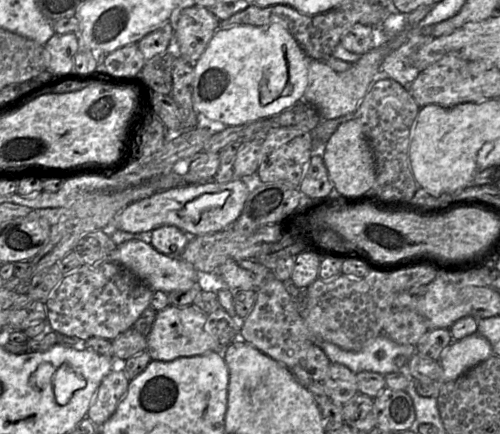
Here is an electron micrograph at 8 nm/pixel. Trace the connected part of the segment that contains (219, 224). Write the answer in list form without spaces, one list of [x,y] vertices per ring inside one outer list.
[[[234,178],[225,183],[208,181],[205,183],[180,185],[164,191],[157,192],[150,197],[144,198],[126,206],[113,219],[111,229],[117,229],[130,233],[150,232],[161,226],[175,226],[186,235],[199,236],[215,233],[229,228],[240,216],[244,203],[251,192],[252,180],[243,181]]]

